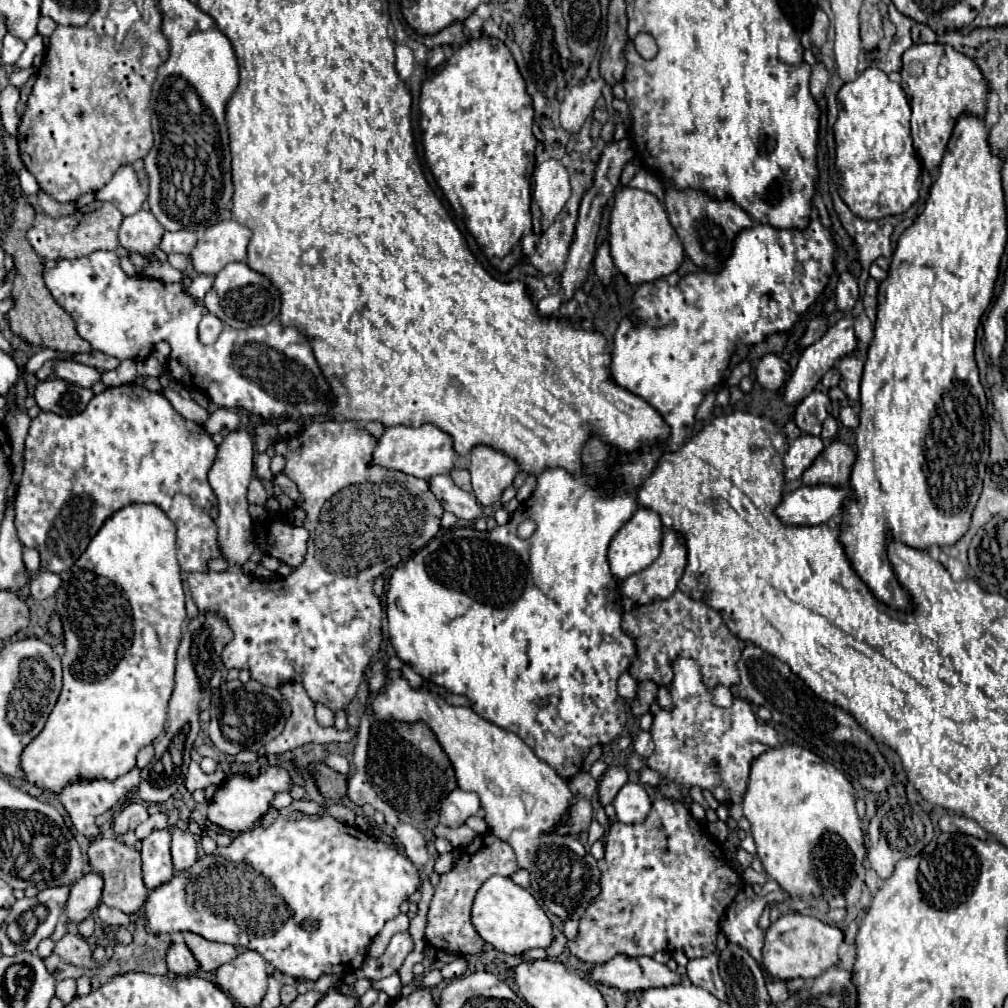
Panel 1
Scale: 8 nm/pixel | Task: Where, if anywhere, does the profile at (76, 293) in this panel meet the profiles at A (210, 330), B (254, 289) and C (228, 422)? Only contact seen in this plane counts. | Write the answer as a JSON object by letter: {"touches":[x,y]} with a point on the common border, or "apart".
{"A":{"touches":[198,333]},"B":{"touches":[250,325]},"C":{"touches":[228,408]}}

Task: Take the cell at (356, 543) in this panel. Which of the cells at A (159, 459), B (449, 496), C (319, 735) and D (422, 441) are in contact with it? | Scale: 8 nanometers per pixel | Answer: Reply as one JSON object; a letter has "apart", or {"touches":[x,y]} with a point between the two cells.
{"A":{"touches":[196,570]},"B":{"touches":[434,495]},"C":{"touches":[303,687]},"D":{"touches":[391,468]}}

